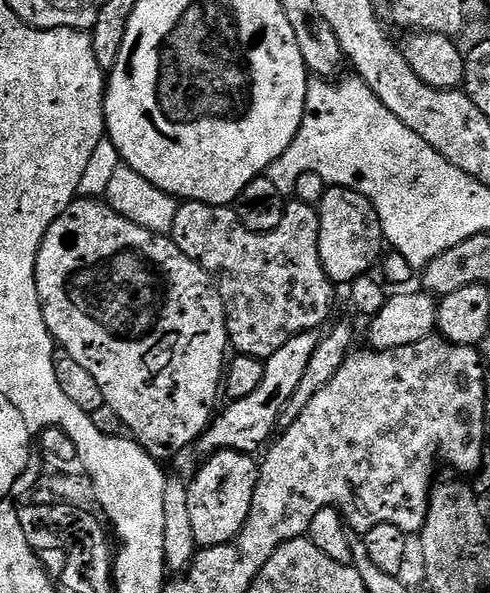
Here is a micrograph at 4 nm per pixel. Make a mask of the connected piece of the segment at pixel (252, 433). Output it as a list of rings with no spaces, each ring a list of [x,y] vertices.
[[[309,332],[294,336],[294,340],[282,344],[282,348],[278,348],[278,352],[264,362],[262,384],[258,384],[250,396],[229,401],[229,406],[224,411],[221,409],[208,423],[207,430],[198,439],[201,455],[211,456],[220,450],[237,450],[250,455],[255,455],[256,450],[263,451],[277,433],[280,417],[290,396],[294,396],[294,388],[302,384],[302,376],[306,376],[306,364],[310,364],[310,356],[314,348],[319,346],[320,339],[319,333]]]

